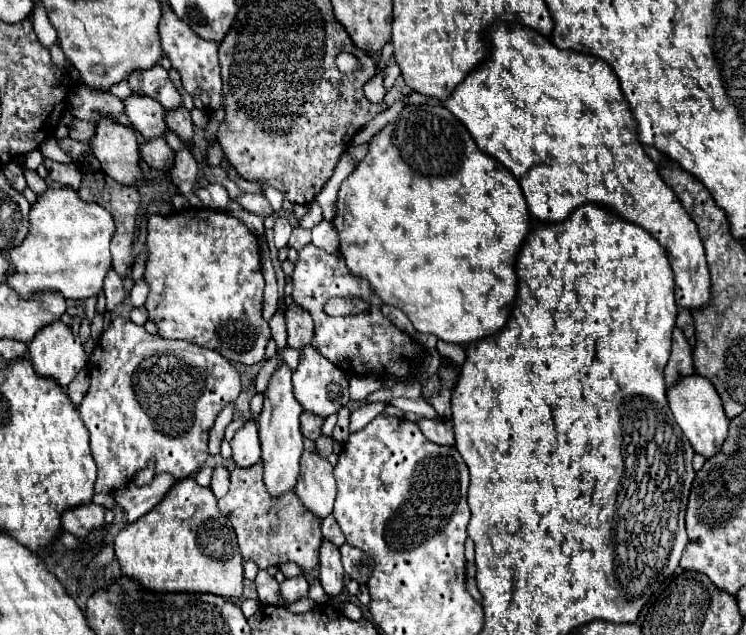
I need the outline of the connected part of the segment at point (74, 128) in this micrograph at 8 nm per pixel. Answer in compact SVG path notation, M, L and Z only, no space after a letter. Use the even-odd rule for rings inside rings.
M74 120L70 124L70 138L72 140L80 140L80 142L88 142L94 136L96 126L92 122L84 122L84 120Z

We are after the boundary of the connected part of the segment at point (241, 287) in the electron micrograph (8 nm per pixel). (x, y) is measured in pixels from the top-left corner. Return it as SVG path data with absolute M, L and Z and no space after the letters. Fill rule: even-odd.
M202 208L202 210L182 210L182 212L174 212L168 216L160 216L160 214L152 214L148 218L148 240L146 240L148 248L150 248L150 256L146 262L146 272L144 278L150 284L150 294L146 298L146 310L150 314L150 320L158 326L158 334L164 338L174 338L174 340L188 340L192 344L216 350L218 354L222 354L226 360L230 360L232 364L240 362L240 364L258 364L264 360L264 348L268 344L268 340L272 338L270 334L270 326L268 322L262 318L262 294L264 294L264 276L260 272L260 246L258 246L258 238L246 228L246 224L226 212L218 212L218 210L210 210L210 208ZM248 330L254 332L254 336L248 336Z

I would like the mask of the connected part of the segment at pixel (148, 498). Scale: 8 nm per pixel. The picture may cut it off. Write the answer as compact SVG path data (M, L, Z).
M156 474L154 480L146 486L122 486L120 490L114 492L116 498L116 506L124 512L128 522L138 520L140 516L144 516L146 512L150 512L164 496L166 492L176 484L174 476L170 474Z

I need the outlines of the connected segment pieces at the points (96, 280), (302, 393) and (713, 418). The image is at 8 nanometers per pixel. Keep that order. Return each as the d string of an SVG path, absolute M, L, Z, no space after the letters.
M50 188L38 196L38 202L30 212L30 234L26 240L6 250L8 260L16 266L16 274L8 276L8 286L14 288L22 298L32 296L34 292L60 292L68 300L86 300L98 296L102 292L102 282L106 272L112 268L110 256L110 240L114 236L114 220L112 214L100 204L84 202L76 190L72 188Z
M312 346L302 348L302 358L300 358L298 370L292 374L292 384L294 384L294 396L300 402L300 406L306 412L312 412L312 414L318 414L324 418L328 418L330 414L336 414L342 406L346 406L350 402L348 378L340 372L338 366L324 360L324 356L320 352L316 352L316 348L312 348Z
M692 374L692 376L680 378L668 390L668 402L670 402L672 414L678 422L678 426L682 428L684 436L690 440L692 448L704 458L716 456L718 448L722 448L722 444L728 436L728 418L722 410L722 400L720 400L716 388L712 388L712 384L706 378Z

